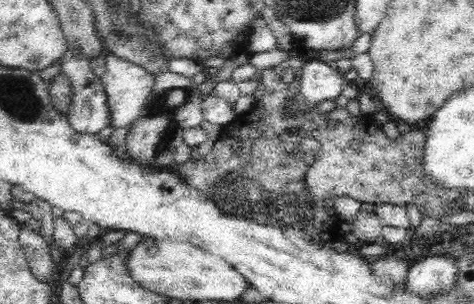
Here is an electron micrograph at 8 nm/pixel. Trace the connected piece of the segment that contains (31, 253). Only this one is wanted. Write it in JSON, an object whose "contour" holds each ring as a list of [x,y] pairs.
{"contour":[[[23,223],[20,226],[18,240],[25,252],[25,258],[27,258],[27,264],[33,272],[33,276],[38,281],[47,283],[51,275],[57,274],[58,270],[53,265],[45,239],[40,232],[36,232],[27,223]]]}

